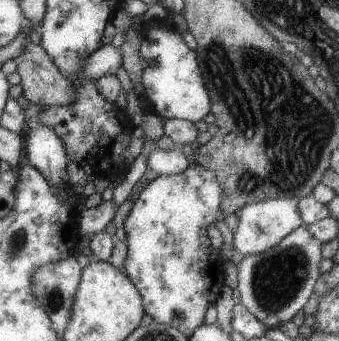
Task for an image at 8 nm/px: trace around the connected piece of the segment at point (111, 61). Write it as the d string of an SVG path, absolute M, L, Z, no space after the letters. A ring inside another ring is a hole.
M111 43L103 45L85 57L79 76L82 79L93 79L94 81L103 75L115 75L122 61L122 54L117 47Z

